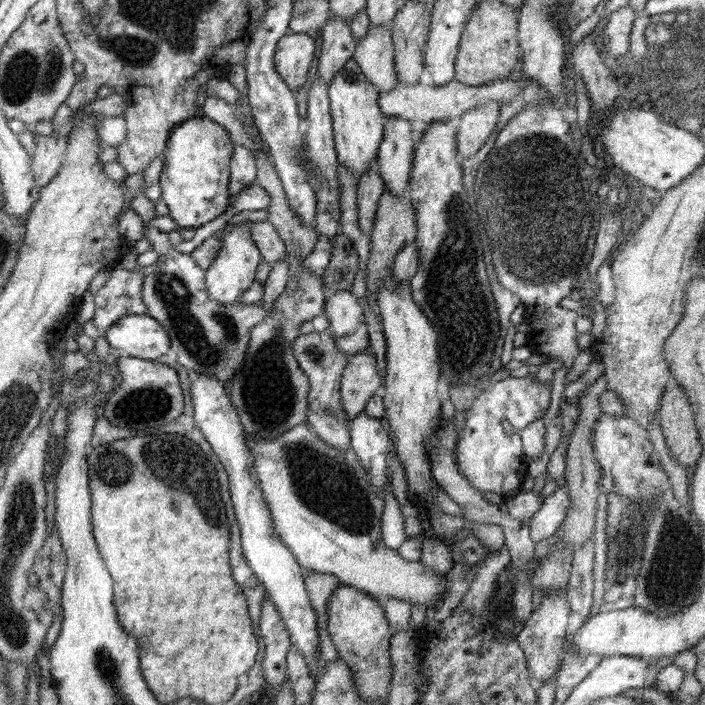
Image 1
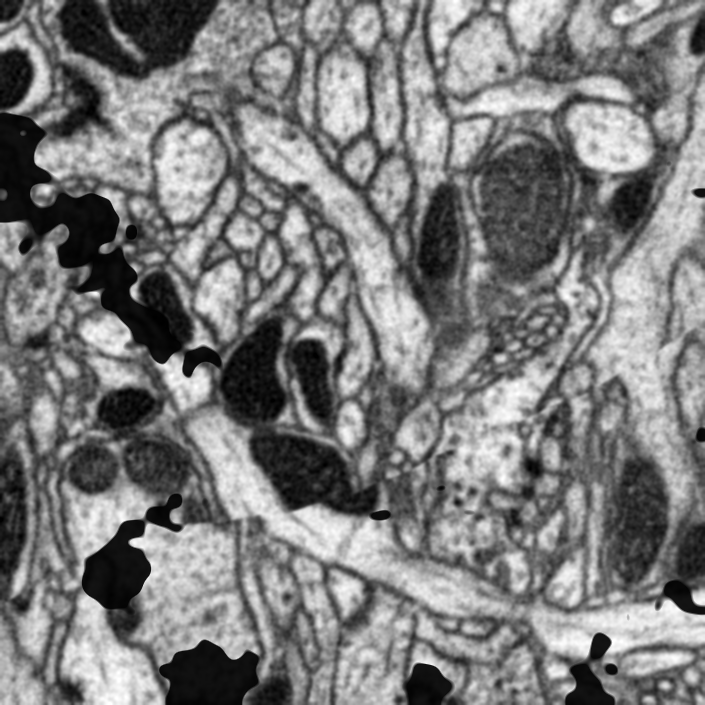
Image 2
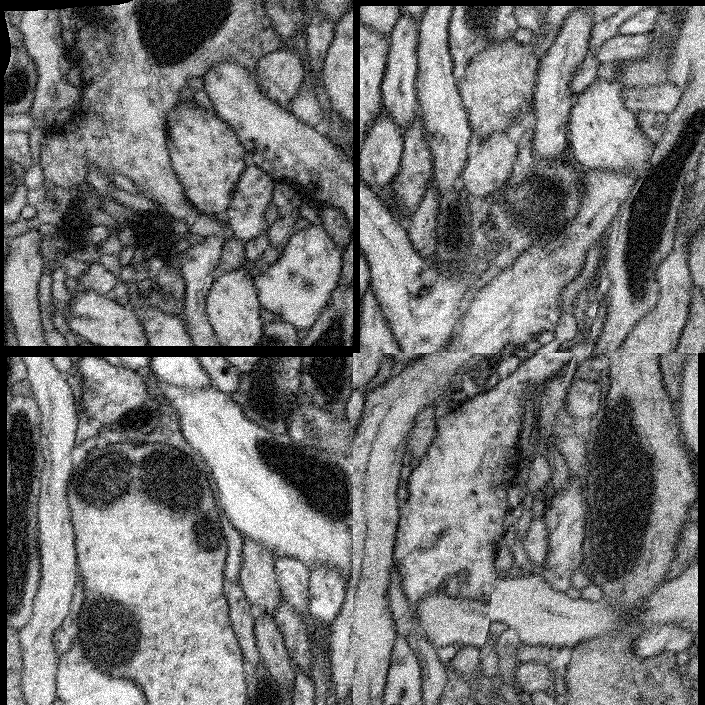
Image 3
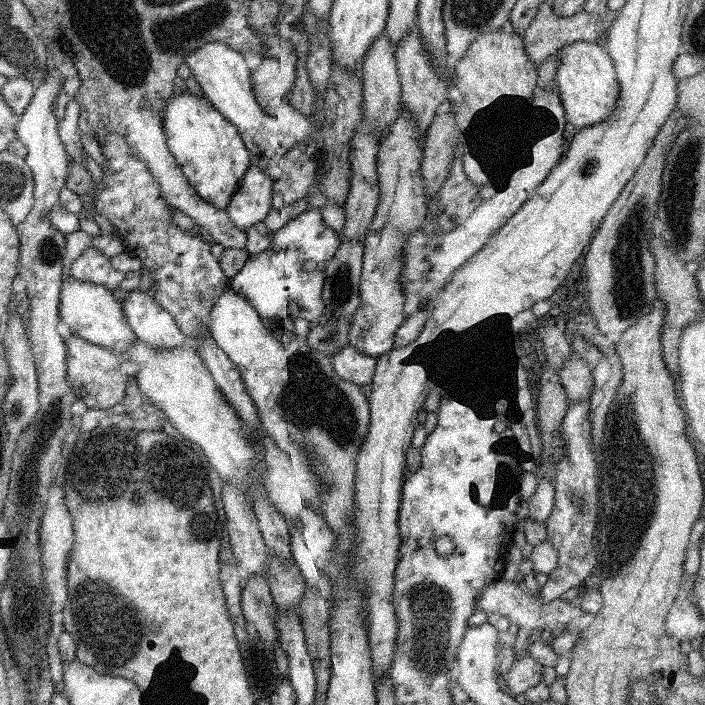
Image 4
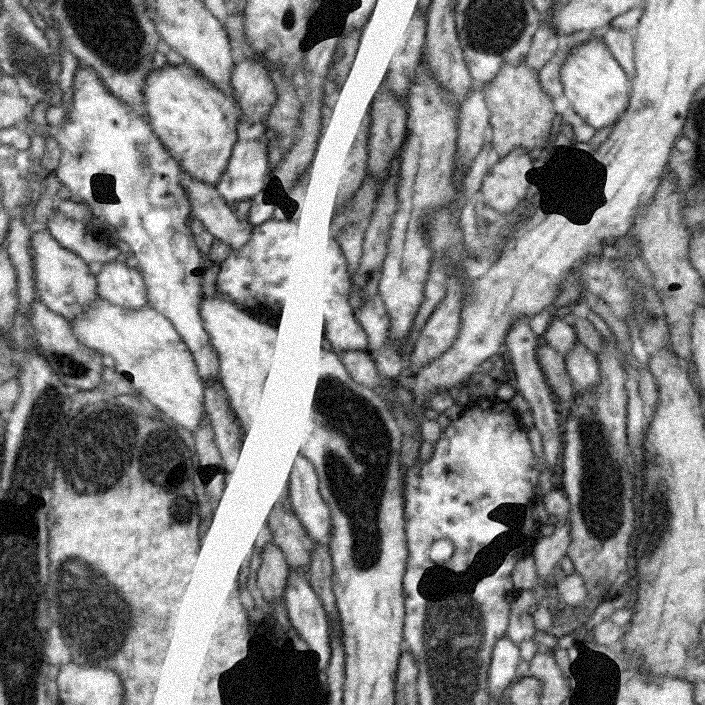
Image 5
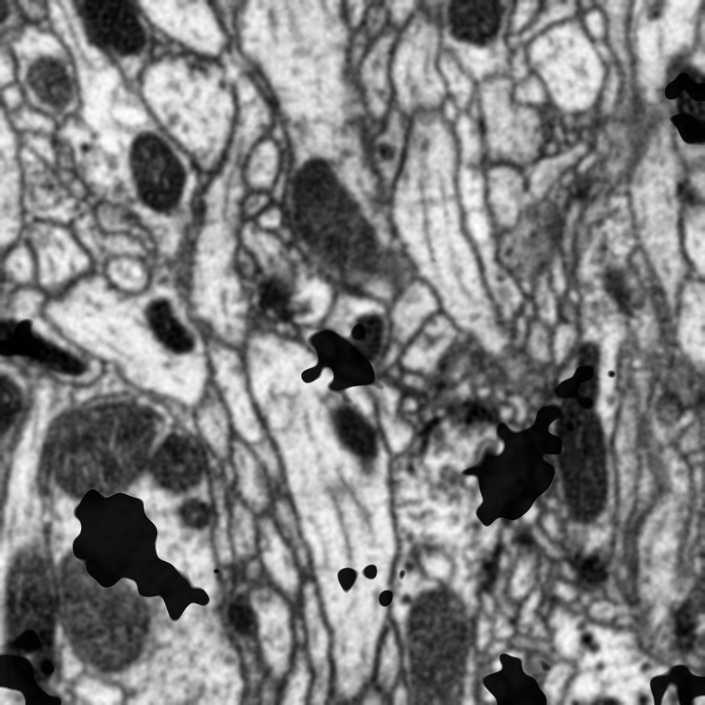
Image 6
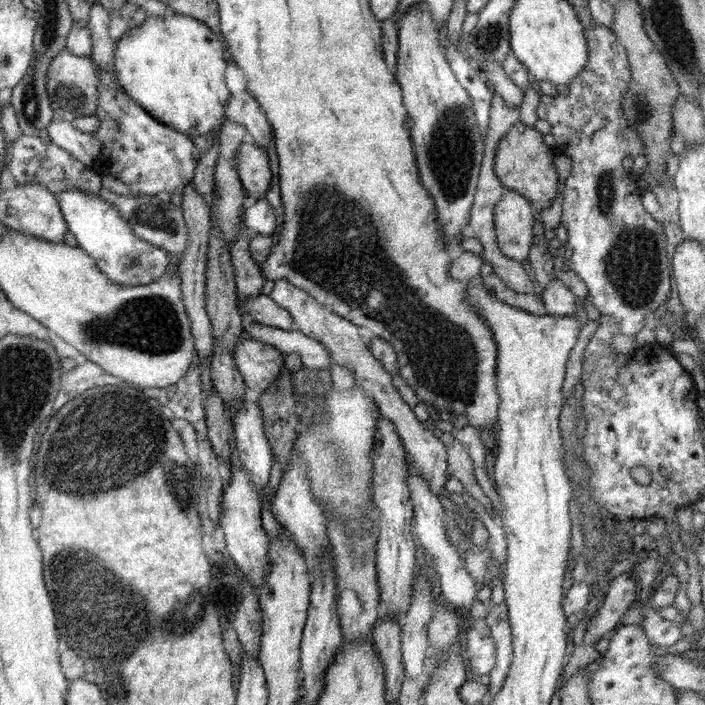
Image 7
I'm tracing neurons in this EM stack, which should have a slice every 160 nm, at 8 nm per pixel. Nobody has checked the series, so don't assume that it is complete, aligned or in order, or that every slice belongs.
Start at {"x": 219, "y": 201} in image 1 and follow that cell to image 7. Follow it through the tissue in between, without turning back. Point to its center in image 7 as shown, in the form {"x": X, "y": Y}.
{"x": 174, "y": 67}

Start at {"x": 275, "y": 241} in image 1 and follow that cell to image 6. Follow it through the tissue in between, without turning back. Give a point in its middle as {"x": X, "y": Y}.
{"x": 264, "y": 165}

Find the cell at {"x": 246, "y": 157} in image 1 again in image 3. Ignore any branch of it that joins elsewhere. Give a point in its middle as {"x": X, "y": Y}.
{"x": 200, "y": 262}

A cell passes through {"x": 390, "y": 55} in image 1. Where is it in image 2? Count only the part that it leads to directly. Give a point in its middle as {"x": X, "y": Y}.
{"x": 364, "y": 26}

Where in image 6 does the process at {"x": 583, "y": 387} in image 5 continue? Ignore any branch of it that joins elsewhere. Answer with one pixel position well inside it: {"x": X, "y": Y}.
{"x": 565, "y": 336}

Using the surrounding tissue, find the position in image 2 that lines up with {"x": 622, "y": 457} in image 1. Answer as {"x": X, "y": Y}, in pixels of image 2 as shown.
{"x": 634, "y": 452}

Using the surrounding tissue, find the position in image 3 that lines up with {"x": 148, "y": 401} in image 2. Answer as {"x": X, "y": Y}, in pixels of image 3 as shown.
{"x": 162, "y": 414}

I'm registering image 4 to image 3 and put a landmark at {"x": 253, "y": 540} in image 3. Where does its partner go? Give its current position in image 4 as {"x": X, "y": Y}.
{"x": 252, "y": 532}

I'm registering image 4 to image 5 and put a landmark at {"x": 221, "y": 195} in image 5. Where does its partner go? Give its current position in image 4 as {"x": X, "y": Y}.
{"x": 234, "y": 209}

